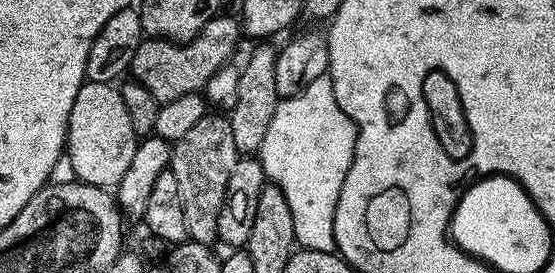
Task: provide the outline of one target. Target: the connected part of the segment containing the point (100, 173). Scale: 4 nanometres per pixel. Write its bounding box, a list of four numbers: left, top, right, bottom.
[67,80,139,188]

